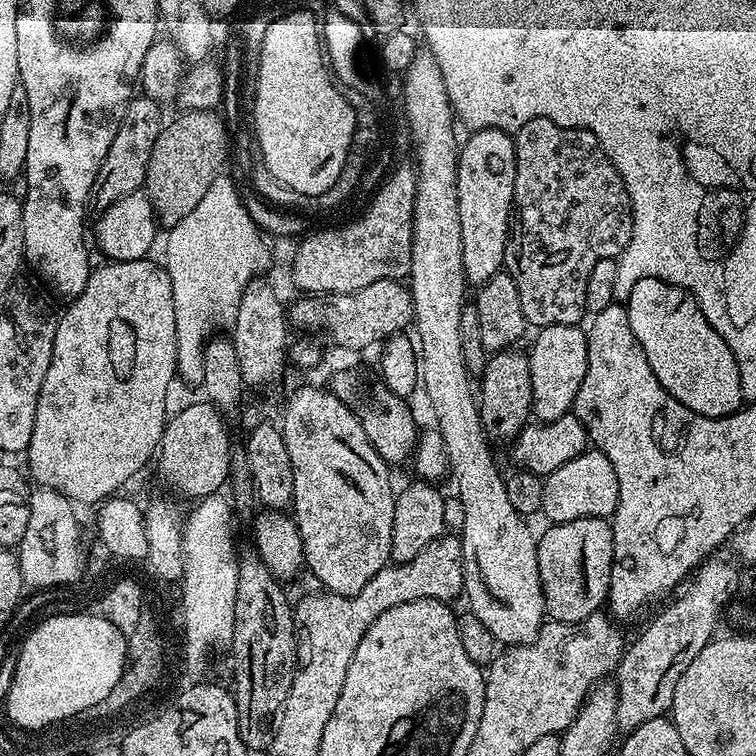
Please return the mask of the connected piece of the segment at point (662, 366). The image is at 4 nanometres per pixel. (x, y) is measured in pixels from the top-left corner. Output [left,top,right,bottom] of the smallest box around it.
[626,278,745,416]

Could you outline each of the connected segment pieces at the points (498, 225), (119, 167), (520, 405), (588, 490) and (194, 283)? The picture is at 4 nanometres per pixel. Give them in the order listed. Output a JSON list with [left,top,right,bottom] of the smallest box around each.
[[456,128,516,285],[91,95,162,210],[478,350,532,442],[542,450,618,524],[163,174,268,320]]

